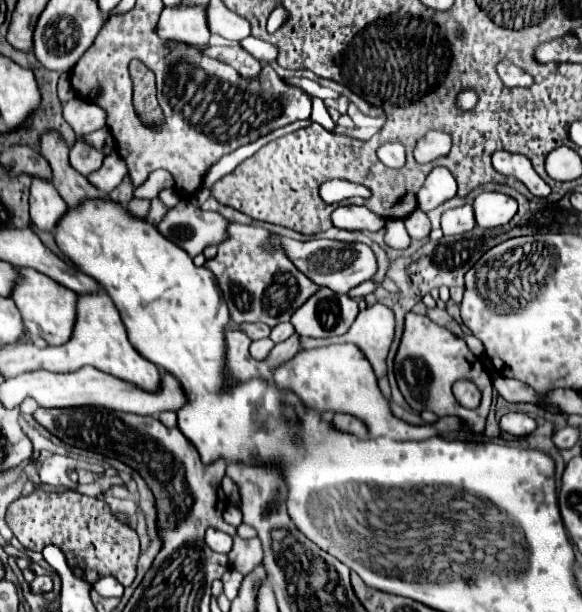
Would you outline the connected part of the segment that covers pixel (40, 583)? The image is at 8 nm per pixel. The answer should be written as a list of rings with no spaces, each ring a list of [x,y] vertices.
[[[46,574],[46,576],[36,576],[32,582],[30,582],[30,590],[32,594],[42,594],[42,592],[48,592],[52,590],[52,578]]]

